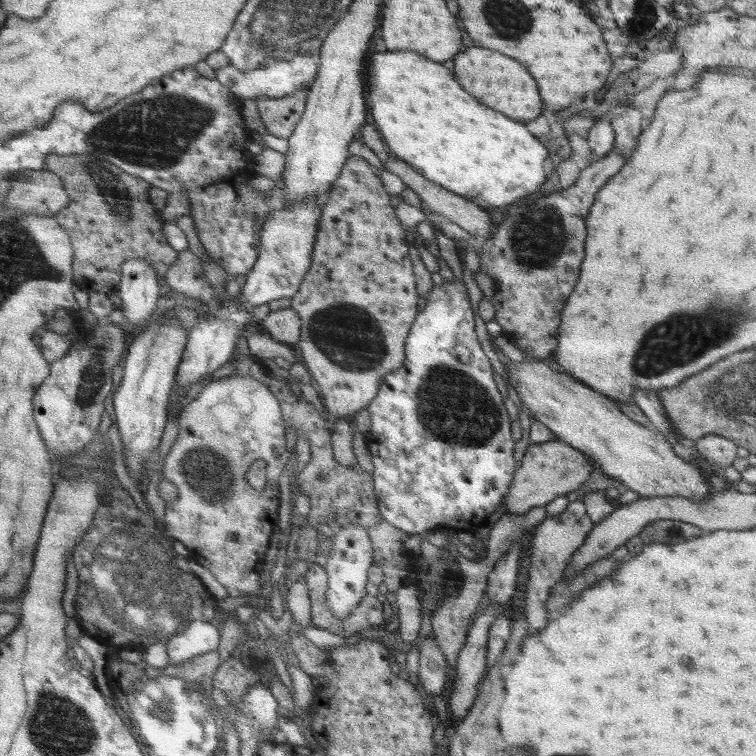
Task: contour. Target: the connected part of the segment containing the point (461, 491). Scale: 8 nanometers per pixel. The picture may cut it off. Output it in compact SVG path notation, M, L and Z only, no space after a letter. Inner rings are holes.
M460 281L453 283L442 283L442 285L433 286L433 289L424 300L425 306L418 317L415 318L414 324L411 326L410 337L408 338L408 344L406 345L406 362L404 366L398 370L393 370L388 373L382 388L379 390L378 396L374 398L370 405L366 408L370 412L371 428L370 433L366 436L368 452L373 456L372 466L373 479L375 493L378 497L379 513L383 515L392 526L399 527L400 530L408 532L408 534L415 535L416 533L424 533L431 529L453 529L464 530L474 533L487 518L492 514L500 500L506 498L510 490L510 480L514 476L514 440L512 440L512 434L510 434L510 420L508 420L508 412L502 404L502 394L498 392L494 380L492 380L492 366L488 362L488 358L484 356L478 340L476 340L476 334L474 334L474 312L470 308L470 302L468 302L468 292L464 288L464 284L460 284ZM458 344L464 345L470 350L470 362L468 364L462 364L458 362L450 350Z

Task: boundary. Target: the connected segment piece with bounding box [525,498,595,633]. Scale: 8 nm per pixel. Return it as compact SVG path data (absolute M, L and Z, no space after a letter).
M578 498L569 502L562 514L554 518L546 517L534 528L532 548L530 548L530 568L528 570L528 582L526 583L526 617L532 633L540 629L546 629L553 615L546 610L546 601L549 592L566 573L566 568L571 564L572 557L584 544L587 536L595 528L595 522L588 518L585 502Z

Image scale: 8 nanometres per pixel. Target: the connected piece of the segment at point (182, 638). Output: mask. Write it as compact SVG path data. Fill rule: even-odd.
M192 621L183 632L170 637L166 642L168 664L179 666L182 662L211 653L222 642L222 634L210 622Z

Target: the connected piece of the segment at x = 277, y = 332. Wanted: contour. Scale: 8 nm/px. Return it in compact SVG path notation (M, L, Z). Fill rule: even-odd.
M293 308L271 311L259 321L259 327L266 330L272 339L286 345L296 346L299 343L301 322Z

